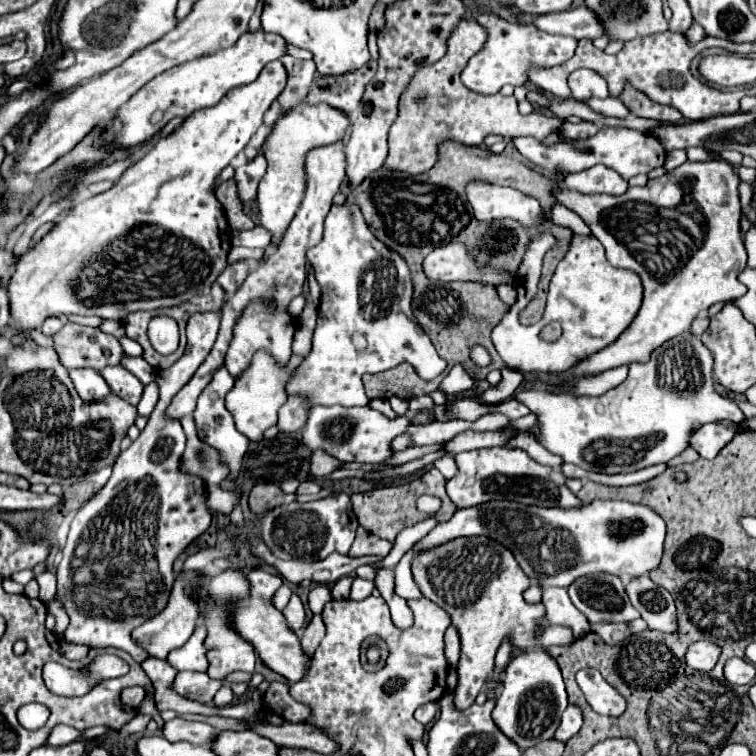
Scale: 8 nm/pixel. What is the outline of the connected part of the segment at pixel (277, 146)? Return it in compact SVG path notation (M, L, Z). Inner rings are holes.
M302 100L294 108L288 108L284 116L280 116L272 124L270 134L266 136L260 148L268 162L268 168L258 184L258 196L256 196L260 208L260 224L272 232L272 246L278 244L280 232L288 228L302 200L306 188L306 172L304 172L306 154L314 148L322 148L344 140L348 128L350 128L350 118L344 110L328 104L308 104L306 100Z

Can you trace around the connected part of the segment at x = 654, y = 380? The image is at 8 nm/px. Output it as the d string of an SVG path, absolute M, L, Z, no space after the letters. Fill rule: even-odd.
M684 332L652 352L646 364L632 362L628 378L598 398L524 390L514 398L538 414L540 442L550 452L584 470L618 474L636 472L646 466L668 462L682 454L690 436L706 422L730 420L740 424L746 416L734 400L714 390L712 356L700 338ZM660 358L672 362L672 384L660 386ZM678 376L682 378L678 378Z

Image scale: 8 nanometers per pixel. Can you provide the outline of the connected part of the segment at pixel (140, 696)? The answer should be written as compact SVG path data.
M132 686L132 688L126 688L122 692L122 704L130 706L130 708L138 708L144 700L144 690L140 686Z

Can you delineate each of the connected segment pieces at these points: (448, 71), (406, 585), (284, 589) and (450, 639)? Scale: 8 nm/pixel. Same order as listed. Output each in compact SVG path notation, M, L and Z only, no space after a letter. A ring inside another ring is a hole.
M464 18L456 32L452 32L448 40L448 52L436 64L428 68L420 68L412 78L412 84L400 96L398 118L390 128L388 136L388 158L384 168L422 174L428 172L436 163L438 146L444 140L456 140L468 146L480 146L488 134L500 134L504 138L516 136L534 136L544 140L546 136L560 130L562 120L556 116L544 116L540 112L532 112L532 116L522 116L518 112L518 100L514 96L484 96L468 90L460 82L460 72L468 64L468 60L478 54L486 44L488 32L476 20Z
M414 548L412 550L408 550L404 556L402 556L402 560L396 564L396 592L404 598L404 600L408 600L408 598L412 598L412 596L422 596L422 592L418 590L418 586L416 586L416 582L414 582L414 578L412 578L412 572L410 572L410 562L412 562L412 558L414 558Z
M282 584L282 586L274 592L274 596L272 596L272 604L274 604L274 608L282 612L282 610L286 608L288 600L290 600L290 594L292 594L290 586L288 586L288 584Z
M448 628L446 630L446 660L452 668L456 668L458 658L460 658L460 638L454 628Z

